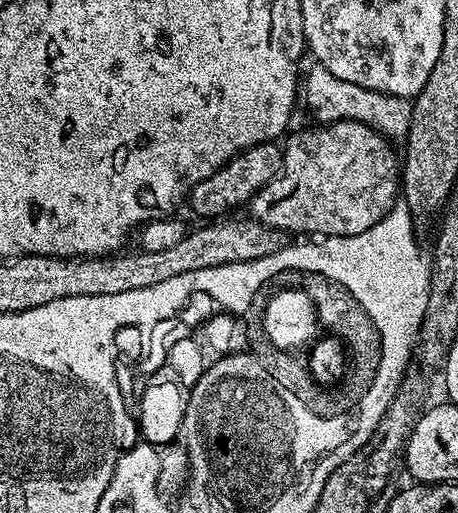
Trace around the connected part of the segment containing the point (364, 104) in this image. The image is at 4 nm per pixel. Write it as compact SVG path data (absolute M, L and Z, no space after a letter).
M313 66L309 73L303 76L303 104L309 107L318 125L334 124L340 120L354 120L371 126L376 132L390 141L400 141L411 126L413 100L407 96L389 96L386 92L376 92L363 86L355 86L355 82L343 82L343 78L335 78L331 70Z

